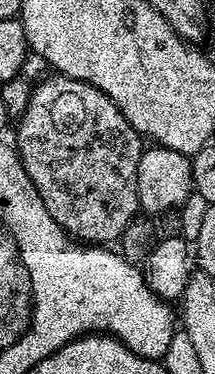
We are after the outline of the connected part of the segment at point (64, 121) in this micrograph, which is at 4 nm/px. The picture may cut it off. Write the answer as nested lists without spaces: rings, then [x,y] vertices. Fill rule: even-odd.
[[[50,74],[45,78],[39,79],[33,85],[33,92],[27,108],[24,110],[22,116],[17,117],[16,124],[18,124],[18,144],[16,143],[16,151],[20,159],[22,159],[22,165],[32,182],[32,186],[36,186],[36,190],[44,202],[44,206],[48,210],[48,214],[52,214],[52,218],[67,234],[77,238],[79,241],[85,242],[87,245],[106,246],[111,242],[117,241],[118,237],[122,235],[124,226],[128,226],[128,222],[135,219],[136,213],[139,211],[138,163],[144,151],[144,140],[143,137],[139,136],[137,130],[130,125],[128,118],[124,118],[124,114],[120,114],[117,106],[103,92],[93,88],[91,84],[73,80],[61,74]]]

